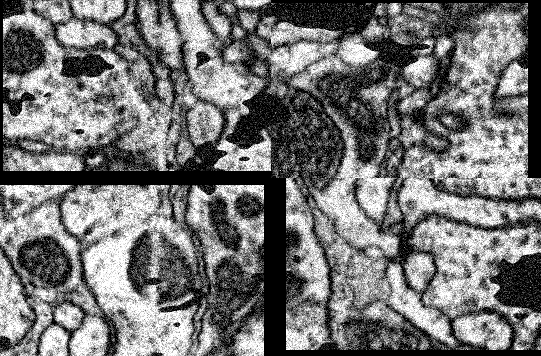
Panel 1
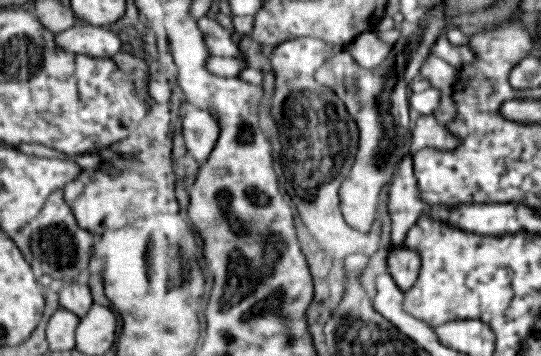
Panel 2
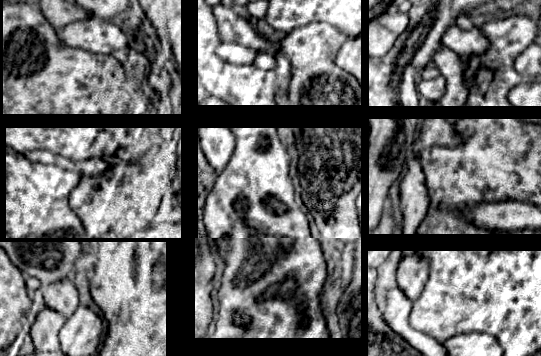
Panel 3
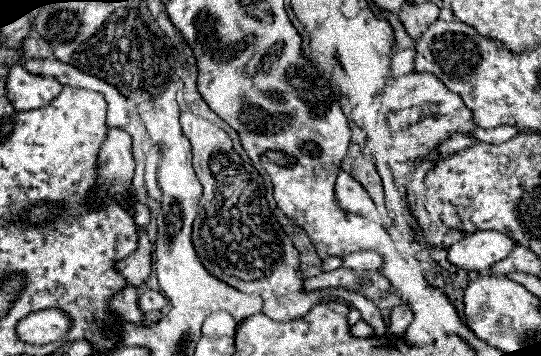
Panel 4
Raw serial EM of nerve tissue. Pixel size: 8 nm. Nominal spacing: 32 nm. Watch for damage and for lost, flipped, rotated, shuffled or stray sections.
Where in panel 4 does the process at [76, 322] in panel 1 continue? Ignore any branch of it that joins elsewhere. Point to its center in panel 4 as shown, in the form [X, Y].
[415, 19]

